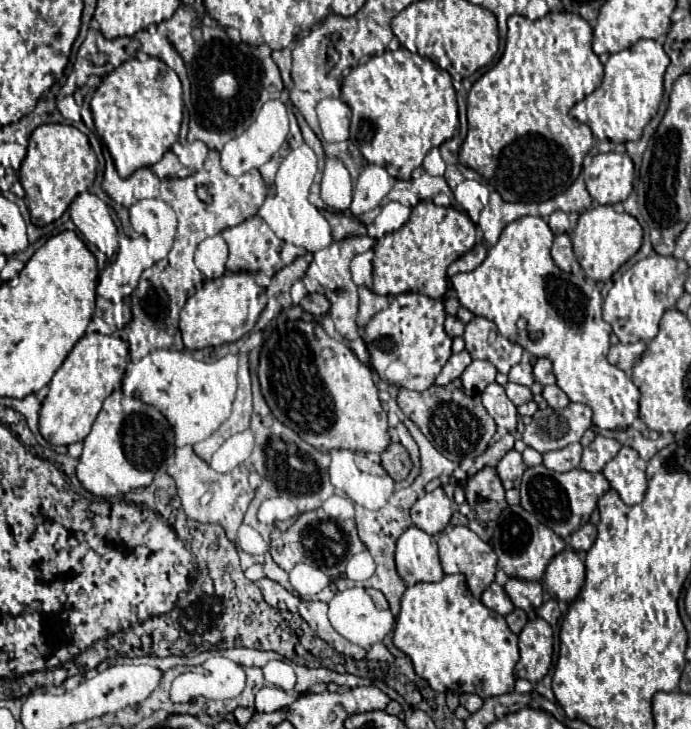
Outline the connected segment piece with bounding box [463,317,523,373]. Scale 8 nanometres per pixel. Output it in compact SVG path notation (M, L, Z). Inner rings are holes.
M473 317L465 325L463 341L471 359L491 361L499 373L509 373L509 369L517 365L523 355L523 349L505 339L497 331L495 323L485 317Z

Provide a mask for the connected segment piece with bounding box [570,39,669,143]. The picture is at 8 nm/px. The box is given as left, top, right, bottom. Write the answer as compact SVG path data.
M653 39L637 41L633 47L611 55L605 63L603 83L571 109L572 117L589 125L593 135L601 141L605 141L605 137L613 143L637 141L643 135L643 127L659 109L667 65L667 53Z

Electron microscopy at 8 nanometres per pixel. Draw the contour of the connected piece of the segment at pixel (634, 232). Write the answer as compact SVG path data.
M609 205L587 209L579 217L577 227L571 231L571 241L577 261L583 267L585 277L593 281L609 281L611 275L639 251L641 239L643 239L643 229L637 223L637 219L627 213L617 213Z

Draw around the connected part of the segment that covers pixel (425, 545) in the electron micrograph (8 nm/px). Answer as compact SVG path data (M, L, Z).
M415 525L399 537L395 561L397 573L407 585L421 581L435 583L445 577L437 555L437 537L427 535Z

